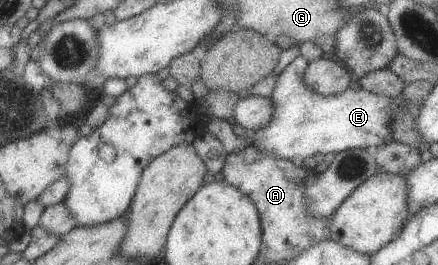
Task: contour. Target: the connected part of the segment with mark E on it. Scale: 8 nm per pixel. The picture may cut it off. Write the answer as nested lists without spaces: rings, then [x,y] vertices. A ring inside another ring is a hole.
[[[299,54],[279,73],[271,96],[268,97],[274,107],[272,118],[265,127],[254,131],[251,146],[268,151],[276,158],[291,161],[295,157],[305,159],[316,153],[337,153],[349,148],[372,151],[377,146],[392,141],[392,108],[410,106],[409,103],[405,103],[401,94],[390,98],[363,88],[345,88],[338,94],[322,96],[312,92],[302,83],[302,71],[307,64],[308,61]]]

